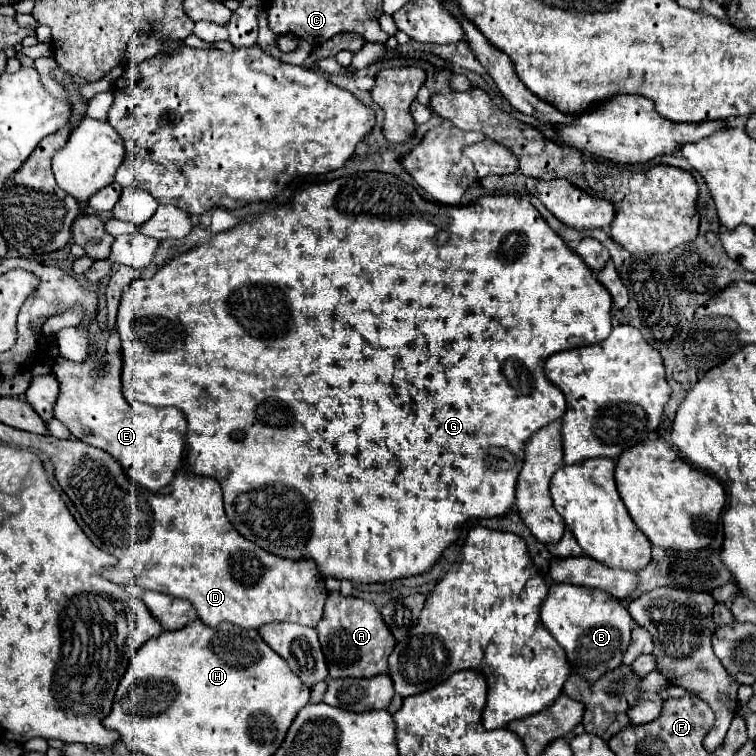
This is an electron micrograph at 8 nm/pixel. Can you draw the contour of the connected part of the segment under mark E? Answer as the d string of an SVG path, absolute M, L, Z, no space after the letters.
M96 349L82 365L58 357L54 375L60 381L54 417L58 417L74 437L108 451L136 483L154 493L174 479L184 459L186 417L174 407L150 407L139 402L139 407L134 409L122 393L120 355L110 357Z

